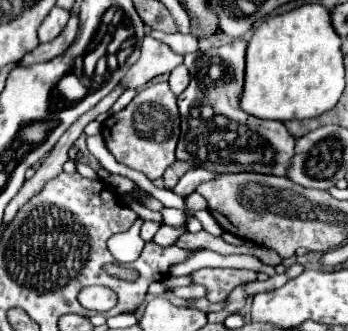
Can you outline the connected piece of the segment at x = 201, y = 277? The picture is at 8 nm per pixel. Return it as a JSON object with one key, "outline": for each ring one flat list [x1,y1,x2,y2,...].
{"outline":[[198,269,192,273,192,283,200,283,208,289,208,301,222,303,234,287,246,281,256,281,254,271,246,269]]}

